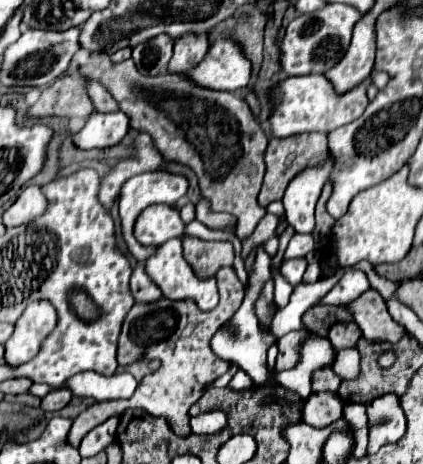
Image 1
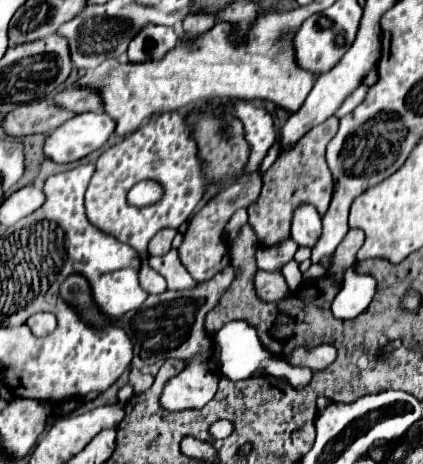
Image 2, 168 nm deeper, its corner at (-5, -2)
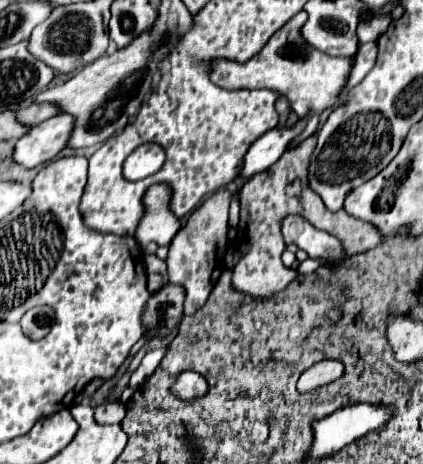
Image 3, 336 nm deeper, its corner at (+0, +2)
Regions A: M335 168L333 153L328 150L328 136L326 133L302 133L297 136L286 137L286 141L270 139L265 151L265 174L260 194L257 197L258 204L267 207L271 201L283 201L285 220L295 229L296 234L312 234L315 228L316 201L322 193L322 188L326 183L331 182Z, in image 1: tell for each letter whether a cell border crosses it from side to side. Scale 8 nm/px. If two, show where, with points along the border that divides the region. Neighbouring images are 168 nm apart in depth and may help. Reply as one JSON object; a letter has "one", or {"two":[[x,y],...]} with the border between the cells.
{"A":{"two":[[327,149],[320,161],[304,167],[286,185],[280,197],[281,199]]}}

